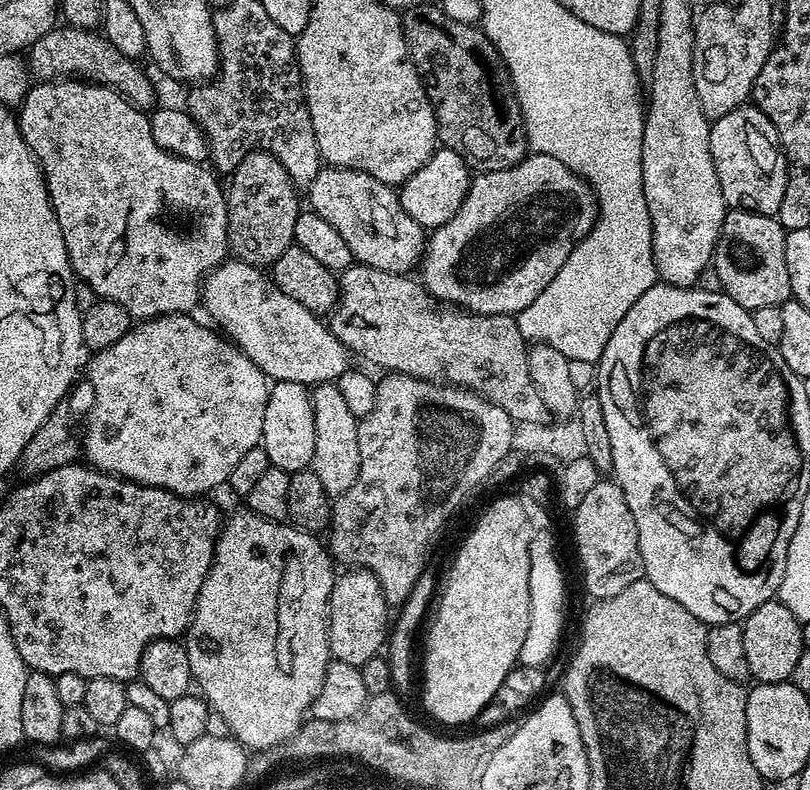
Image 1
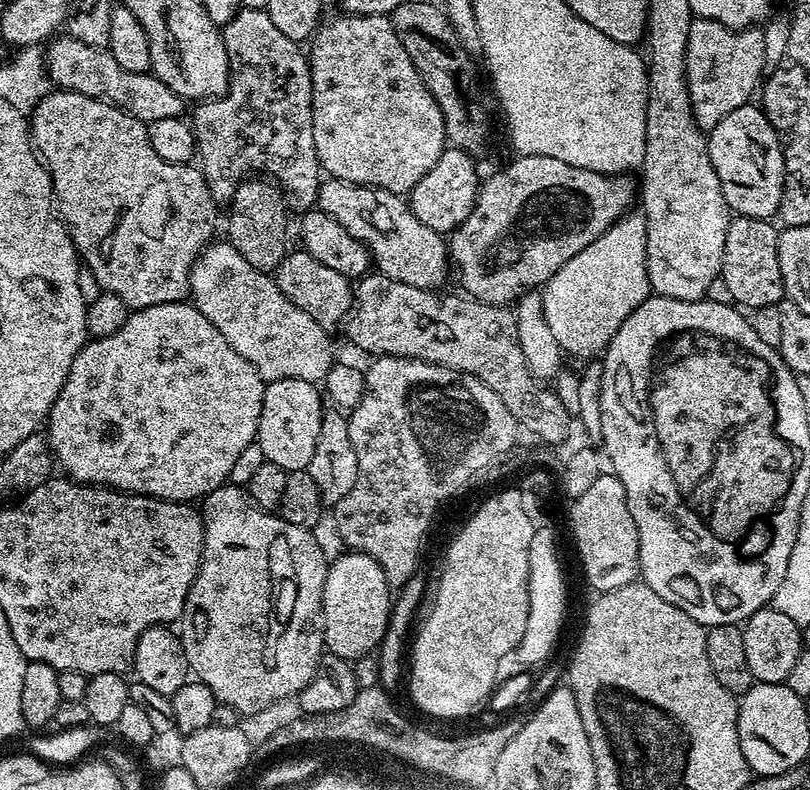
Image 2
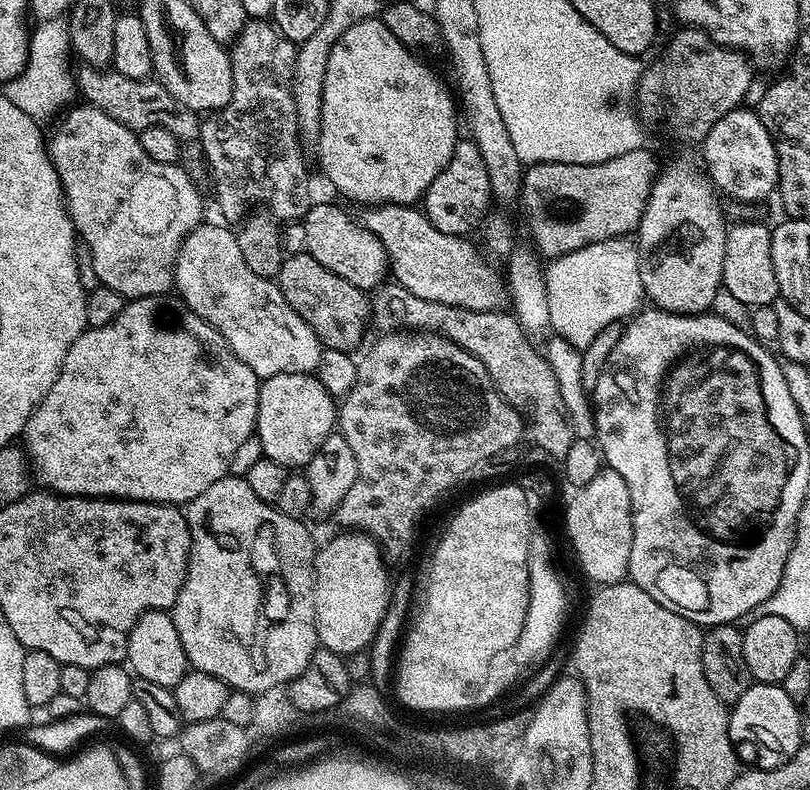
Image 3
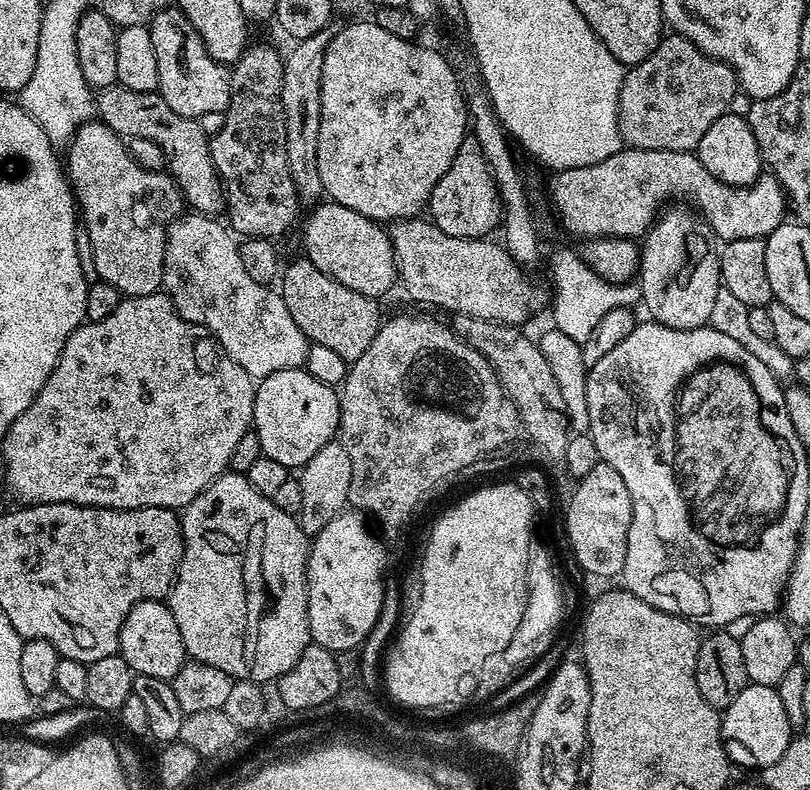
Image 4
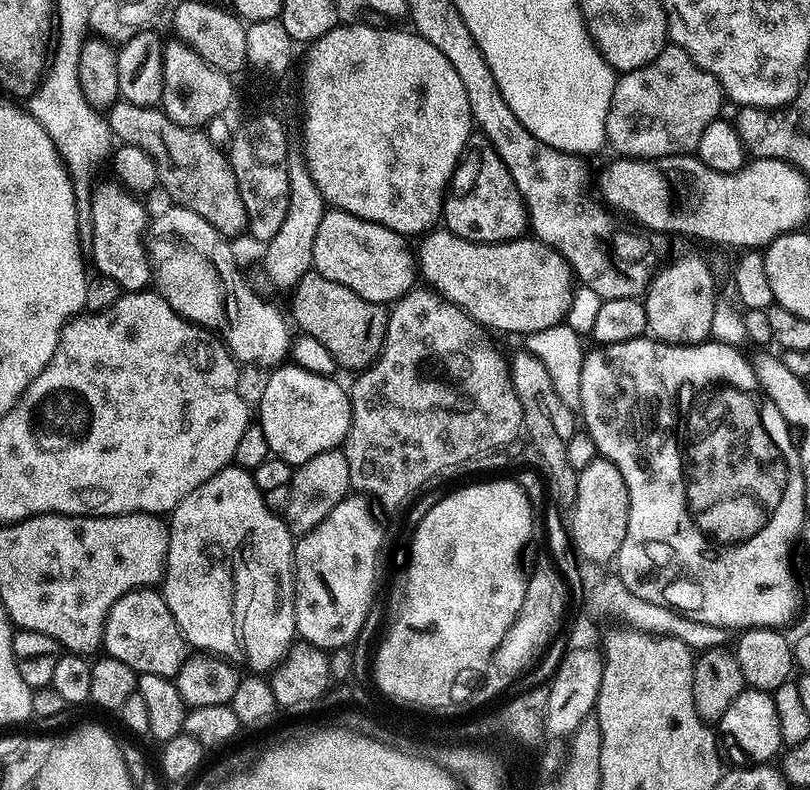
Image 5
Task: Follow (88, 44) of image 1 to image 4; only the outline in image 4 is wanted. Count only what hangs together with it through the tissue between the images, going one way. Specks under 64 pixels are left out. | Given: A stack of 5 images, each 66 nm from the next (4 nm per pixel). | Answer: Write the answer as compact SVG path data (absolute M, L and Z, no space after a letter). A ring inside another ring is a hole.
M121 86L99 89L95 97L95 115L101 124L110 126L110 130L122 138L137 136L158 142L164 151L166 171L180 188L183 203L192 207L189 209L210 217L225 211L225 185L211 160L210 136L208 132L204 133L200 120L174 114L174 110L170 110L170 106L166 106L160 97L159 91L135 92Z

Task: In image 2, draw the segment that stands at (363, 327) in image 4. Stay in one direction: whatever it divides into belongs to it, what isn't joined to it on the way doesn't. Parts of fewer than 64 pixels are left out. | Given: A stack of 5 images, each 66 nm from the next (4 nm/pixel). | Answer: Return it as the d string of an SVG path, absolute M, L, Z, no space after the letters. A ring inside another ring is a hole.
M307 250L299 251L289 251L282 258L274 270L276 284L294 306L310 314L319 326L327 330L334 330L339 324L341 327L354 307L354 288L349 277L338 274L338 270L330 270L330 266L322 266L322 262L318 262L318 258L311 256Z

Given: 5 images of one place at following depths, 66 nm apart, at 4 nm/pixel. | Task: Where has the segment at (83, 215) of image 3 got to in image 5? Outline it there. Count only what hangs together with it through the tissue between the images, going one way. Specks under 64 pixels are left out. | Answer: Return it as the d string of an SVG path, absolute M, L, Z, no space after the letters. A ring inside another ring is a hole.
M97 183L92 189L92 205L90 206L93 223L93 246L91 263L96 264L95 271L106 278L114 278L124 292L138 292L147 289L152 284L152 262L146 243L146 233L150 227L150 212L144 209L139 195L129 191L123 183Z

